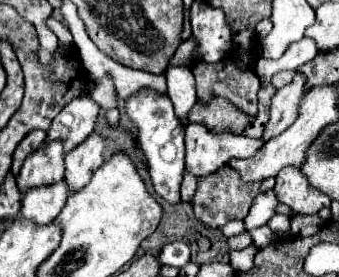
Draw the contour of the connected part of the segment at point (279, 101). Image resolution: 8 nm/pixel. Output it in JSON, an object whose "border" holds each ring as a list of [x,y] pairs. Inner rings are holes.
{"border":[[[296,73],[294,81],[290,85],[282,87],[274,95],[274,99],[272,99],[272,115],[270,115],[270,121],[268,121],[266,131],[262,135],[264,141],[268,141],[274,135],[282,133],[284,129],[288,129],[298,119],[300,101],[302,101],[302,97],[304,97],[306,91],[308,91],[308,87],[306,87],[306,75]]]}

